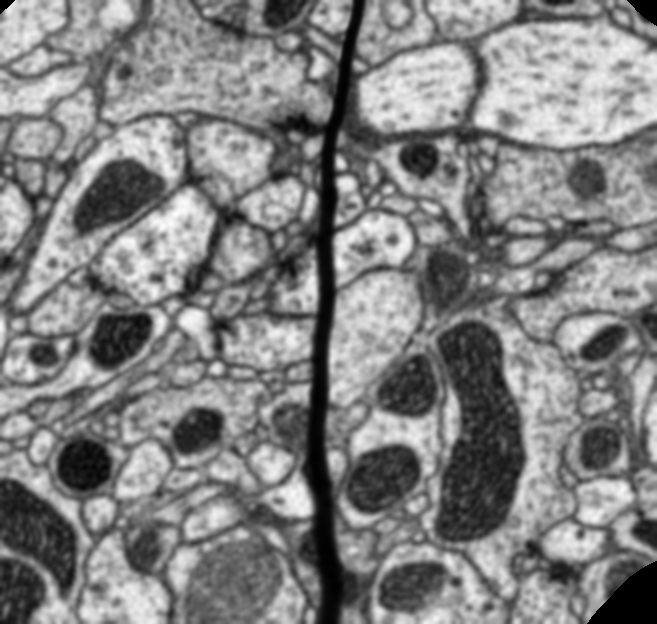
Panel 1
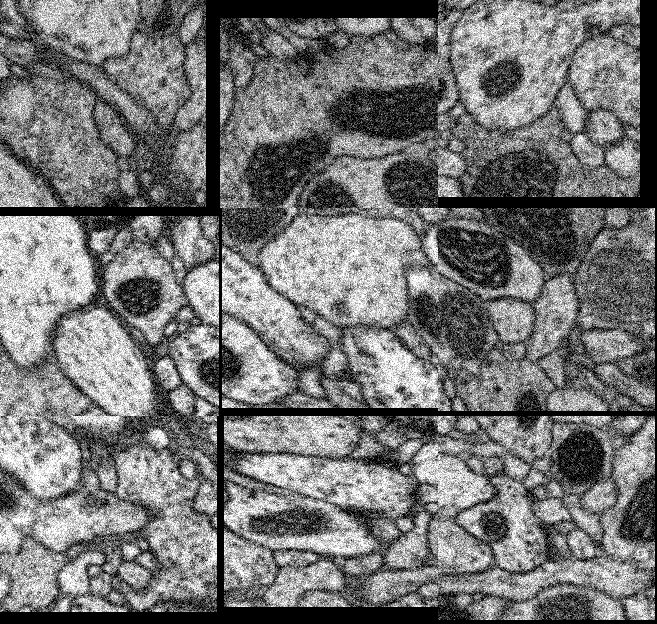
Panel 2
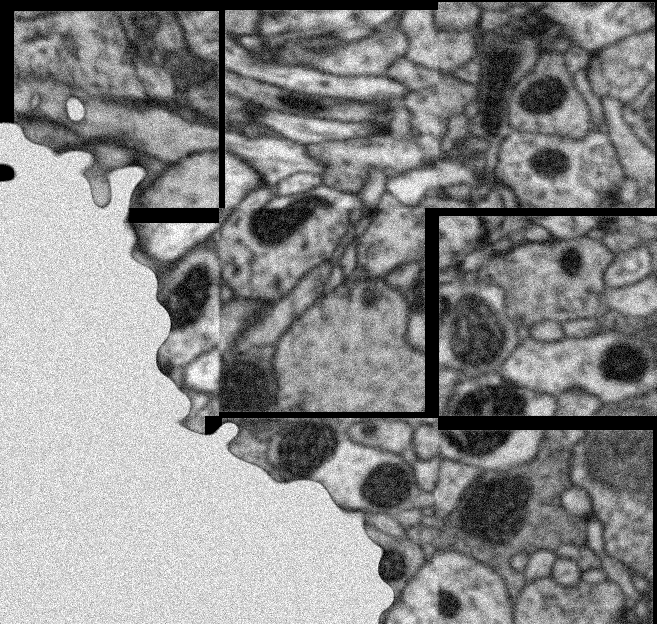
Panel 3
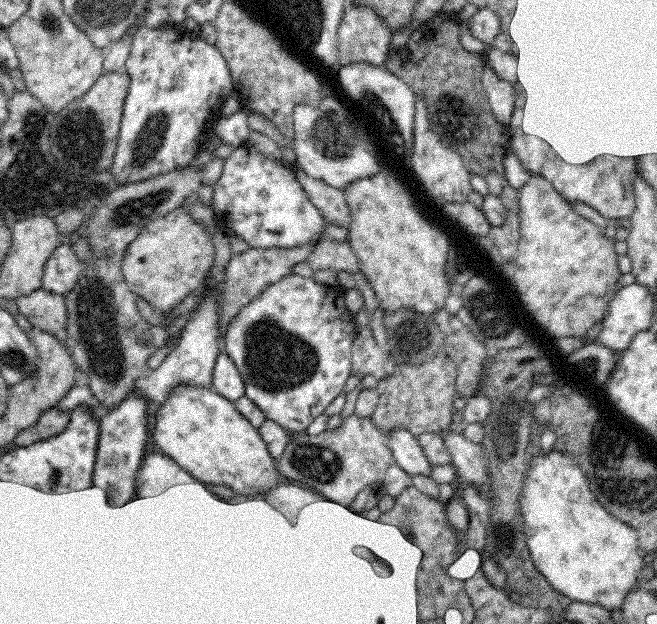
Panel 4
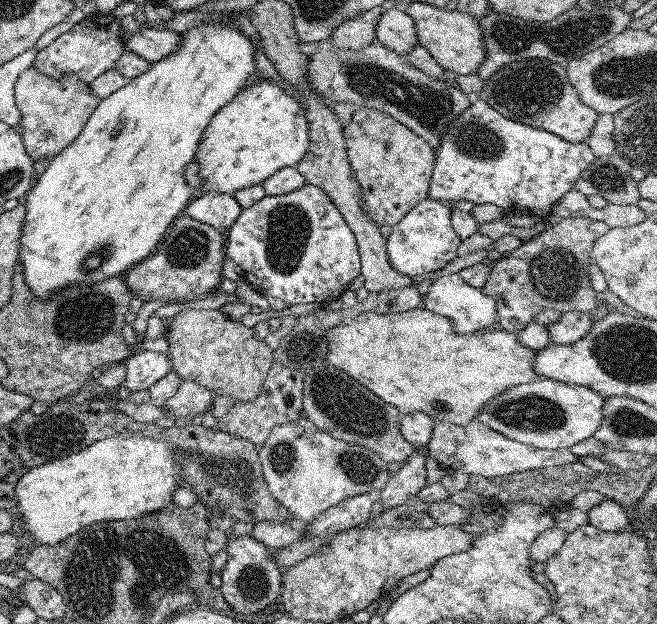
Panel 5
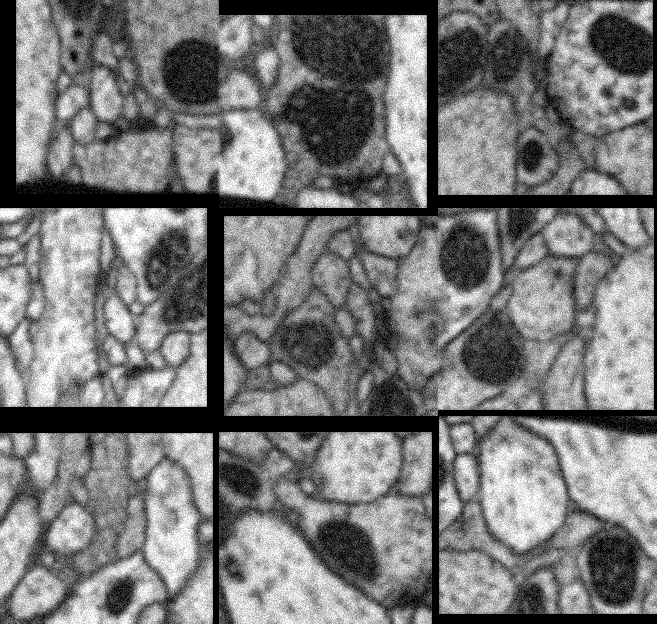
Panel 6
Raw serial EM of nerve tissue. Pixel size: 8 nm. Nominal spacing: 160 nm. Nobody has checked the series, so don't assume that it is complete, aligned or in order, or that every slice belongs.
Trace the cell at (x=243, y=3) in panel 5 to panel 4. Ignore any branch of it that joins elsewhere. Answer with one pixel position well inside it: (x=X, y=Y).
(x=15, y=352)

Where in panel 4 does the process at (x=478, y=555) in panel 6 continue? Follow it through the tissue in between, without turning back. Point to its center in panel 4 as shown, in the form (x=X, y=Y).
(x=167, y=260)

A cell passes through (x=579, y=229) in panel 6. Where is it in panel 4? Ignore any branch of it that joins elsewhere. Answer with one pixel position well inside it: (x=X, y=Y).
(x=44, y=311)

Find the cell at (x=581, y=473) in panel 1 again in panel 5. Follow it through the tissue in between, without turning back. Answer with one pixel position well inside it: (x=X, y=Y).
(x=251, y=581)

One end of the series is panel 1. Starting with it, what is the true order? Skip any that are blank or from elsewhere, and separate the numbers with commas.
1, 2, 3, 4, 5, 6

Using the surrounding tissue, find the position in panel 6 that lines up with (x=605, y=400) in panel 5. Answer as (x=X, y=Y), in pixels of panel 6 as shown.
(x=172, y=551)

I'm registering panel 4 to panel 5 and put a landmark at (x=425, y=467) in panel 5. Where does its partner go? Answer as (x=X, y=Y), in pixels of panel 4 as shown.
(x=460, y=208)

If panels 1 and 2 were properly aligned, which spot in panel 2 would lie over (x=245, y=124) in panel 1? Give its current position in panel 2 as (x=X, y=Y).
(x=189, y=467)

